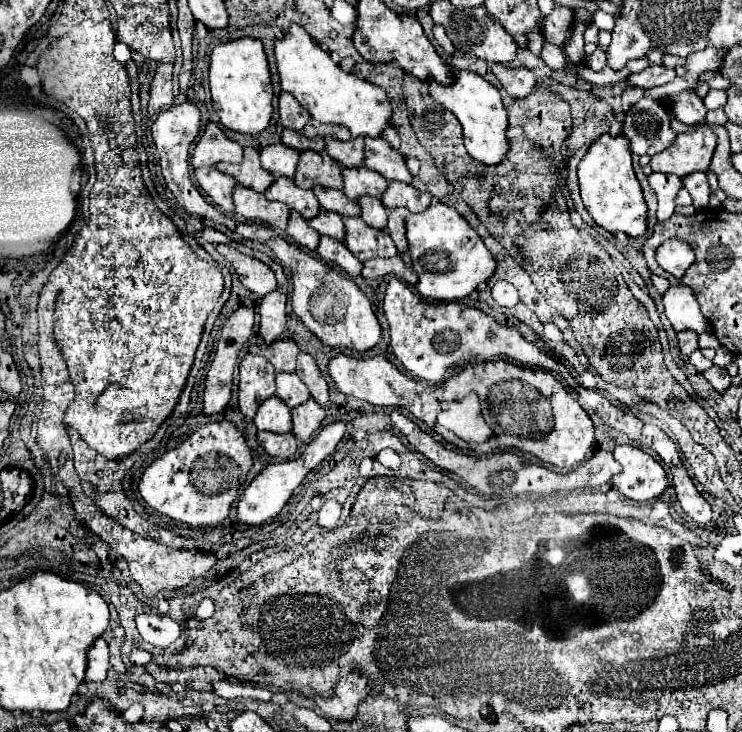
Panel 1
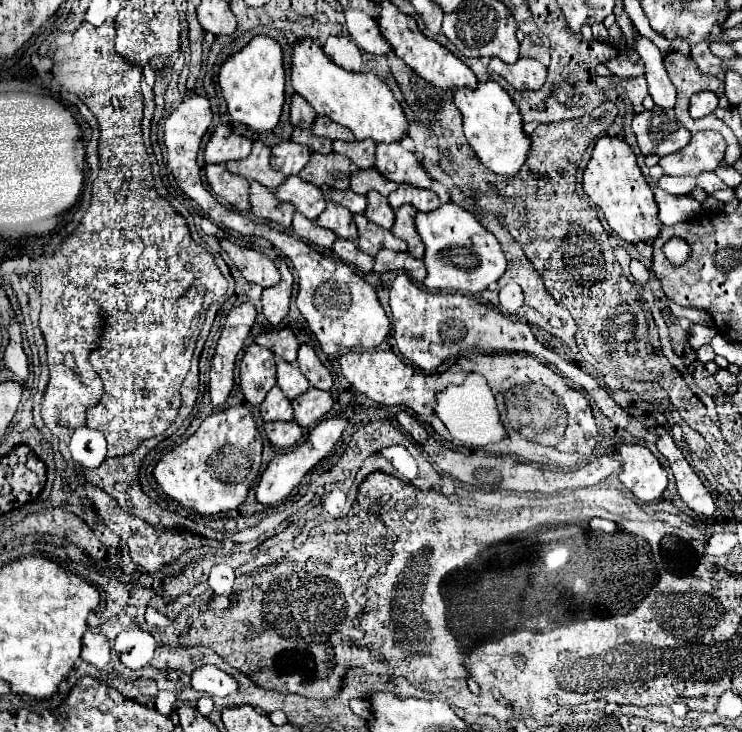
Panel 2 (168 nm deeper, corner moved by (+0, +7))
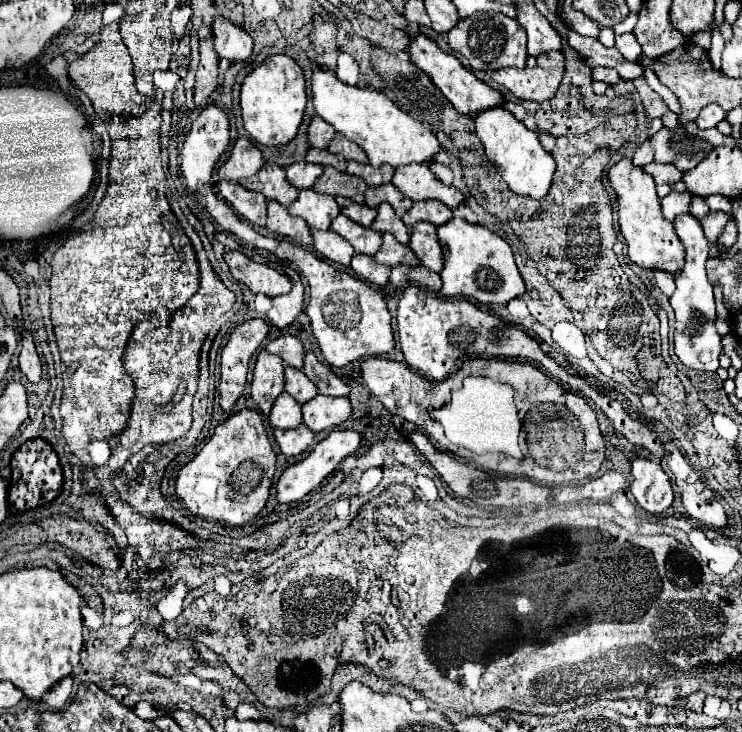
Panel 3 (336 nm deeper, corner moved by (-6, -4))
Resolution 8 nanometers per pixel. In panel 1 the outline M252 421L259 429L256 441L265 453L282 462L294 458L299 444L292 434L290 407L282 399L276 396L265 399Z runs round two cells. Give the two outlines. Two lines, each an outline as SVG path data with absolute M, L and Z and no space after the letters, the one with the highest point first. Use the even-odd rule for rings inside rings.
M268 397L261 403L255 415L254 425L259 431L283 434L292 432L290 407L279 397Z
M258 431L256 441L271 457L281 459L282 462L294 458L294 453L299 446L297 439L290 433L271 433L270 431Z

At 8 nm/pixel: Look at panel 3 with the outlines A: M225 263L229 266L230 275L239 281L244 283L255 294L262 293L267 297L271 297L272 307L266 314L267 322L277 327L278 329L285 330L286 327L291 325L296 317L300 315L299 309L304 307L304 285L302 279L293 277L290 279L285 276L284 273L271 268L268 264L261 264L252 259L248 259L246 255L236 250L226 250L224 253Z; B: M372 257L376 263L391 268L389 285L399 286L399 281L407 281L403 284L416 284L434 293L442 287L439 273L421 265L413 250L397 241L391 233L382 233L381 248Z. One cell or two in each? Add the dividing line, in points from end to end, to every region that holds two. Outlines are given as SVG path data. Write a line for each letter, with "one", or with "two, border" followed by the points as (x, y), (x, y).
A: two, border (290, 279), (292, 286), (290, 289), (282, 295), (271, 298)
B: two, border (420, 264), (410, 265), (401, 263), (395, 264), (391, 268)

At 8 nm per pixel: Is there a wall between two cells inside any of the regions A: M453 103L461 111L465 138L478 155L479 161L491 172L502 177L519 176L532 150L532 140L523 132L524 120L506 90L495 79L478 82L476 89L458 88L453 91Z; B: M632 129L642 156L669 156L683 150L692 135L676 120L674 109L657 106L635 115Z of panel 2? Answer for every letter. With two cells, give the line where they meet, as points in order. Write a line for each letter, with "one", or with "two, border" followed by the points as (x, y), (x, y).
A: one
B: one

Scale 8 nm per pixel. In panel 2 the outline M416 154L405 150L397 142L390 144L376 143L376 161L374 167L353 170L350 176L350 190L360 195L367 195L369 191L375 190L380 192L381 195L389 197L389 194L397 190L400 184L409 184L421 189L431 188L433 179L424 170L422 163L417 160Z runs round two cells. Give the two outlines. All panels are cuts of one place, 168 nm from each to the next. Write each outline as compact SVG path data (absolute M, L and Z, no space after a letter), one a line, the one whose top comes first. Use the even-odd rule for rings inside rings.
M397 142L376 143L376 161L374 167L387 180L400 184L409 184L421 189L429 189L433 182L422 163L417 160L417 153L405 150Z
M375 167L368 169L355 169L350 176L350 190L356 194L367 195L369 191L375 190L381 195L389 197L391 192L397 190L398 184L383 177Z

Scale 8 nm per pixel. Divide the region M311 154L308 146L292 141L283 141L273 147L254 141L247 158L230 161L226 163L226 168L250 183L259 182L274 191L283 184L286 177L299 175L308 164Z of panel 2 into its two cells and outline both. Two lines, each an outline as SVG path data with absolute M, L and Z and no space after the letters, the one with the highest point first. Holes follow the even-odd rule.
M254 141L251 153L244 160L230 161L226 168L232 174L243 176L250 183L259 182L269 190L277 190L283 184L286 177L282 172L271 168L271 147L260 141Z
M283 141L271 147L270 165L271 168L282 172L285 177L299 175L311 158L312 151L308 146Z

